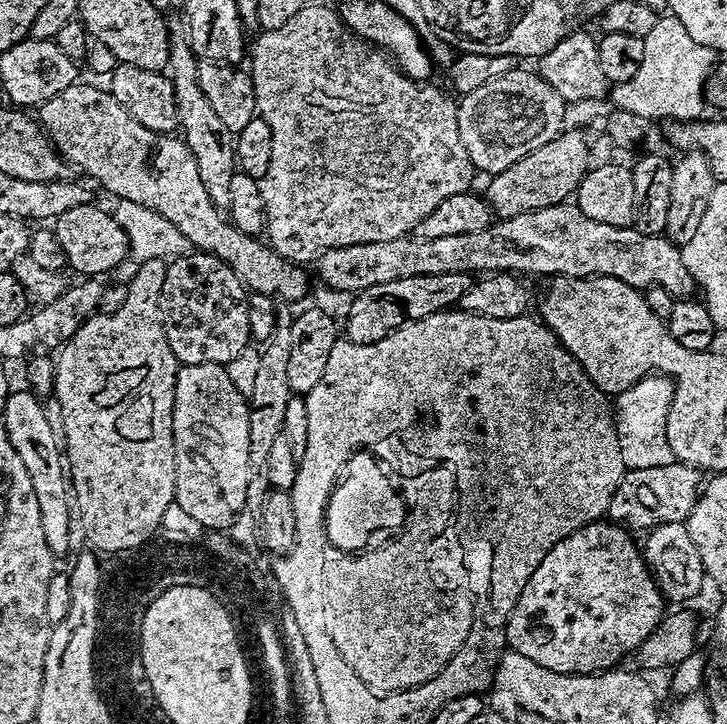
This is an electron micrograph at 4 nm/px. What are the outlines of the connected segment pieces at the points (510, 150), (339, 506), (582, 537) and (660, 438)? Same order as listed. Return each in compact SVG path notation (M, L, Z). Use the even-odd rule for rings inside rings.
M517 70L504 73L473 92L464 94L456 110L458 134L462 134L462 146L466 146L466 154L473 169L480 171L481 168L487 174L495 174L514 166L518 158L526 158L526 154L546 146L565 127L564 109L566 103L559 96L558 90L552 89L535 71Z
M357 449L351 458L336 461L328 499L328 548L343 552L364 547L379 548L382 544L403 539L412 527L413 507L404 500L404 492L396 492L400 504L380 504L380 484L376 484L376 452ZM348 528L348 532L344 532ZM368 532L368 536L364 536Z
M601 518L562 538L562 542L538 562L538 570L530 574L530 582L526 582L508 619L507 647L526 654L530 662L538 662L538 666L546 666L546 670L572 676L612 670L623 656L631 657L636 648L646 642L646 634L650 634L666 614L664 594L644 561L641 545L637 541L635 544L632 536L624 525Z
M653 374L637 380L629 392L623 393L623 400L624 408L617 407L614 415L625 469L646 470L649 466L666 466L673 463L674 457L667 434L670 403L669 377Z

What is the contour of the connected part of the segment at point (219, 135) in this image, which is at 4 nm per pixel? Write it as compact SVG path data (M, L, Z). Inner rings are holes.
M195 84L181 85L176 93L176 115L178 128L188 149L198 162L198 175L202 178L202 186L206 186L206 194L216 207L226 210L230 206L230 178L238 170L236 163L236 146L234 134L227 128L222 118L214 114L206 94L202 94L202 86Z

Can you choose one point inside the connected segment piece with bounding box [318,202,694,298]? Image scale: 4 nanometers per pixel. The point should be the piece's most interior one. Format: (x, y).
(559, 240)

